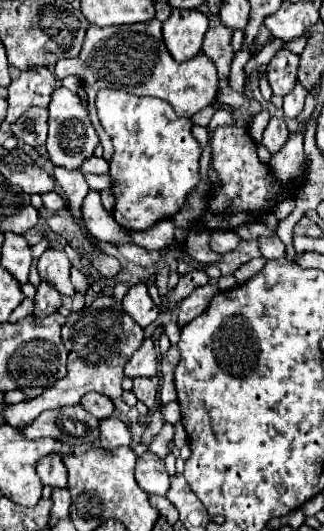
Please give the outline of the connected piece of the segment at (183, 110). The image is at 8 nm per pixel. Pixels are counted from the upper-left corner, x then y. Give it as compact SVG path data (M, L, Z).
M150 19L146 23L134 23L134 25L112 25L112 27L92 25L86 31L84 47L80 55L70 61L56 63L54 73L58 79L64 79L62 75L64 69L70 69L66 77L70 75L78 77L84 85L84 91L88 95L90 119L100 137L106 159L112 157L112 141L108 133L104 131L104 127L100 125L96 107L94 107L96 93L100 89L108 87L108 89L120 89L126 93L134 93L134 95L150 95L150 97L164 99L174 107L174 111L180 117L192 117L200 109L208 107L218 93L218 77L216 77L214 63L204 53L198 53L186 63L174 61L164 45L162 23L158 19Z

